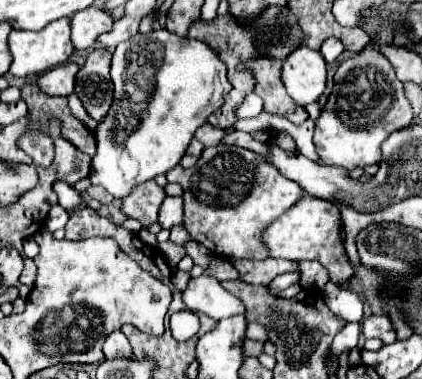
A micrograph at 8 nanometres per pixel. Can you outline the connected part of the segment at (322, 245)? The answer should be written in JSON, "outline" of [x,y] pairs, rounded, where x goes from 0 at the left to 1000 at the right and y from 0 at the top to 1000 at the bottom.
{"outline":[[[720,515],[697,546],[687,546],[626,609],[626,641],[640,657],[640,678],[763,694],[787,747],[820,747],[839,726],[839,704],[815,652],[806,562],[796,541],[777,530],[758,530],[758,525]]]}

